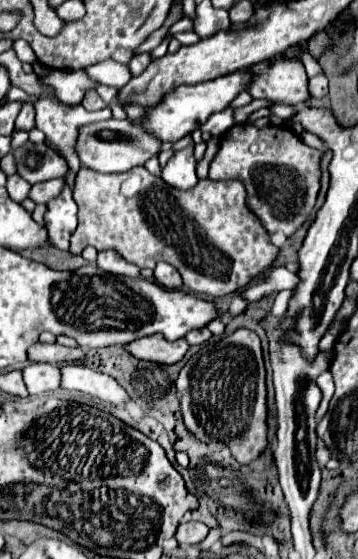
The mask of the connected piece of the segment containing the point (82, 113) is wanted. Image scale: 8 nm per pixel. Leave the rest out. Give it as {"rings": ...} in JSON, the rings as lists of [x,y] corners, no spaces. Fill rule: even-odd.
{"rings":[[[41,99],[35,103],[35,125],[41,129],[47,139],[57,145],[69,163],[69,175],[67,183],[73,191],[75,184],[75,173],[79,171],[77,157],[69,153],[69,145],[73,145],[73,133],[77,133],[77,125],[85,125],[112,118],[110,107],[103,110],[89,112],[80,104],[69,107],[65,105],[55,105],[49,99]]]}

